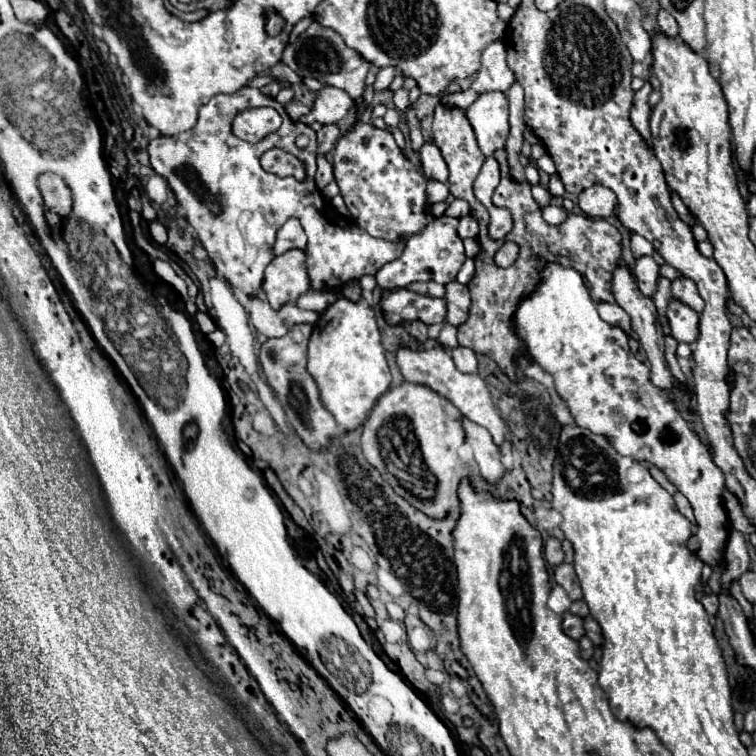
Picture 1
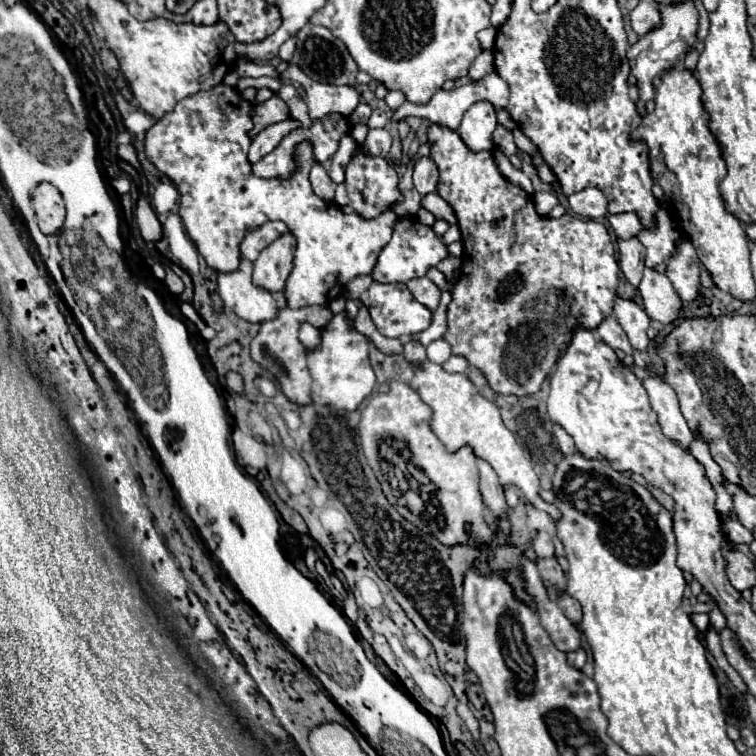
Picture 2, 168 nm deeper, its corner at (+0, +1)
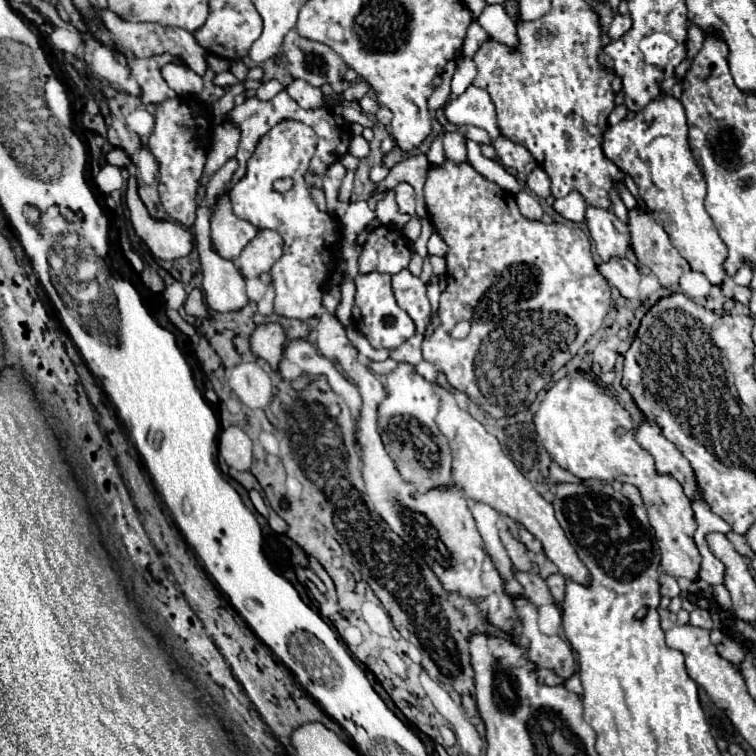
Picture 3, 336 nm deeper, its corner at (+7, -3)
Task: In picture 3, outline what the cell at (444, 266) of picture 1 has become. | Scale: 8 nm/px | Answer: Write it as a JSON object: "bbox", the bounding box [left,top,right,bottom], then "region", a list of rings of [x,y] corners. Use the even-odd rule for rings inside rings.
{"bbox":[358,226,414,274],"region":[[[378,226],[370,234],[366,248],[362,248],[358,274],[398,274],[402,268],[408,266],[414,248],[408,238],[404,238],[398,228],[392,226]]]}

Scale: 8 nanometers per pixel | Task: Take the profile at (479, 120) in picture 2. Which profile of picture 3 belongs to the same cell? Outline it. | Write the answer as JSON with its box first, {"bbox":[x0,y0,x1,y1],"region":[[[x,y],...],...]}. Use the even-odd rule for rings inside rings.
{"bbox":[444,130,466,162],"region":[[[460,130],[444,134],[444,154],[454,162],[466,160],[466,136]]]}

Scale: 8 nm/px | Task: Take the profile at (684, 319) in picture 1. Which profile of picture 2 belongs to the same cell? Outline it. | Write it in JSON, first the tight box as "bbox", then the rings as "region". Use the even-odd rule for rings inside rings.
{"bbox":[637,268,681,324],"region":[[[645,268],[637,290],[641,296],[641,306],[653,320],[669,324],[679,318],[681,298],[673,290],[673,286],[665,274]]]}

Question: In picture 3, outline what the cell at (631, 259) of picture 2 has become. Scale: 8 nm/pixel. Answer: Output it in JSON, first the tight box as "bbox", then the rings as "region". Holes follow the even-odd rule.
{"bbox":[586,206,632,262],"region":[[[590,206],[586,210],[586,222],[590,228],[590,238],[604,262],[612,258],[626,258],[632,248],[632,234],[624,222],[620,222],[610,210],[600,210]]]}

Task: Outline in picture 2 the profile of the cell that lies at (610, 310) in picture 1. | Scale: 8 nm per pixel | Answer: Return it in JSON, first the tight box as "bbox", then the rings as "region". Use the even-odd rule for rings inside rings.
{"bbox":[595,316,633,354],"region":[[[613,316],[605,318],[595,332],[597,332],[599,340],[605,342],[605,344],[609,344],[613,350],[623,350],[625,354],[633,354],[633,348],[629,344],[623,328],[619,326],[619,322]]]}

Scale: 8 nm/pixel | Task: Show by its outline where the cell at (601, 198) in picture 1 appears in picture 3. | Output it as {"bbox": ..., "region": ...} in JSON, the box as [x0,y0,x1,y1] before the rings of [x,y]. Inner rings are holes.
{"bbox":[554,192,588,222],"region":[[[570,192],[568,196],[558,198],[554,202],[554,210],[572,222],[584,222],[586,220],[586,208],[588,208],[588,202],[580,192]]]}

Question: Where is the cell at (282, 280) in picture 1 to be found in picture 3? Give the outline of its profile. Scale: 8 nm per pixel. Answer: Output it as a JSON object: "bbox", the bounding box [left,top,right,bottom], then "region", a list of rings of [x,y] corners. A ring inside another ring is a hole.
{"bbox":[236,230,282,278],"region":[[[260,230],[258,236],[242,250],[242,256],[236,260],[244,278],[258,278],[264,272],[270,272],[274,262],[282,256],[282,236],[274,230]]]}

